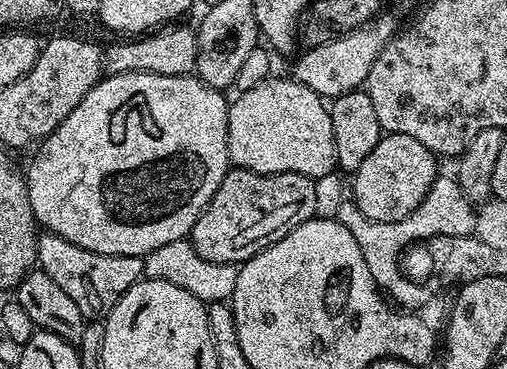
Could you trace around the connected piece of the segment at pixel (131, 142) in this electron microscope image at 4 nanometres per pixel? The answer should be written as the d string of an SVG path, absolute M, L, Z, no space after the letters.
M119 72L100 79L82 101L59 122L57 128L36 145L37 153L29 164L29 172L24 173L31 210L38 225L46 231L53 232L59 238L67 238L67 242L75 242L75 246L83 246L83 250L112 256L144 258L147 254L151 254L151 250L159 250L159 246L164 246L167 242L186 239L192 233L199 214L213 201L215 190L219 190L219 182L223 182L231 167L227 150L227 118L230 101L225 100L225 96L226 93L222 89L207 86L193 74L164 76L150 72Z

